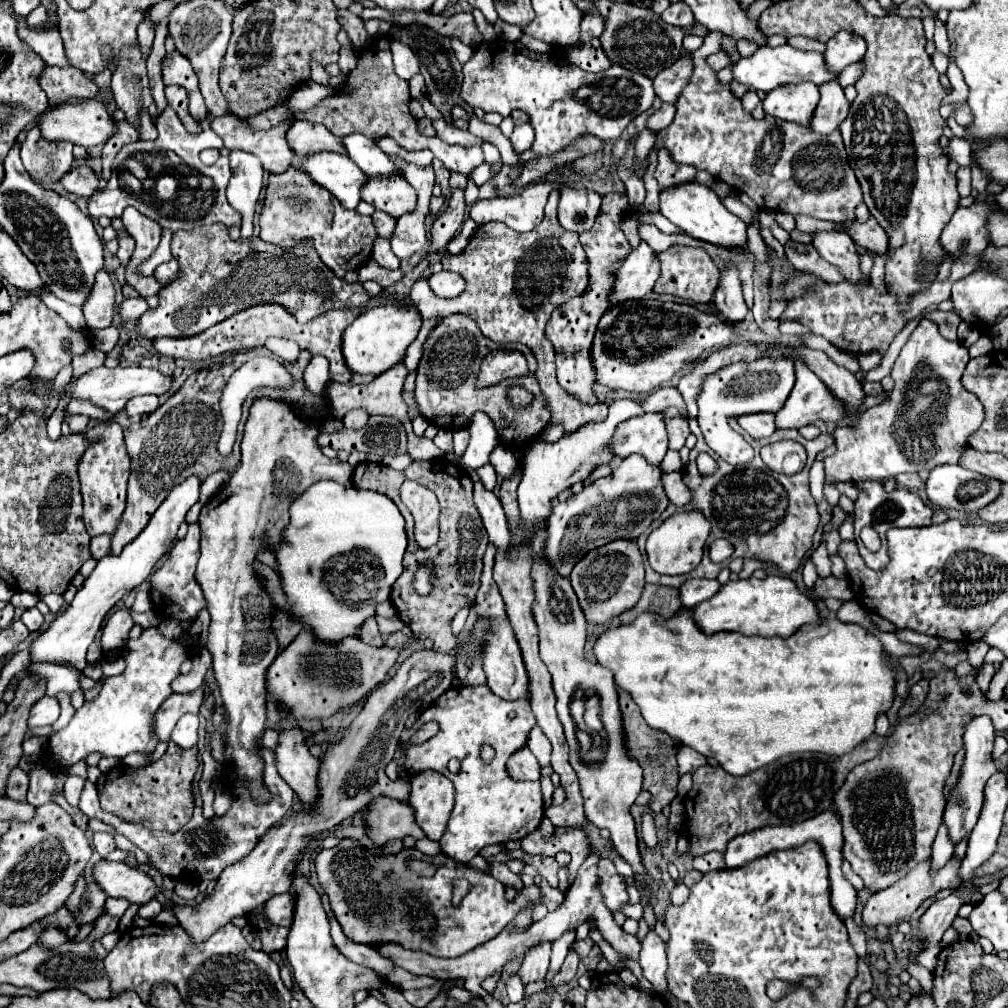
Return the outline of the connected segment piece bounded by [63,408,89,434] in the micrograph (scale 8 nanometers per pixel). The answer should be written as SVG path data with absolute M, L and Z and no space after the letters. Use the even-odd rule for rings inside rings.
M63 408L63 422L67 422L71 426L71 432L85 432L89 418L87 416L79 416L79 414L69 414L67 408Z

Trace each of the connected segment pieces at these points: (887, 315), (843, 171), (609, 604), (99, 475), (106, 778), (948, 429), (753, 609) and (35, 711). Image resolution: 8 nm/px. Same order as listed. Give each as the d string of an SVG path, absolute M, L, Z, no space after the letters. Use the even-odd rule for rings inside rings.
M797 272L797 276L793 280L789 280L789 284L785 286L785 292L791 296L791 300L789 300L781 320L801 322L813 334L823 336L825 340L835 344L839 350L845 350L851 354L871 352L871 350L885 354L887 346L905 328L905 324L909 324L923 308L927 308L931 304L941 304L943 300L947 300L951 296L951 286L953 286L953 284L949 284L949 280L935 282L927 292L913 296L911 304L909 304L909 312L903 314L903 312L899 312L901 308L893 296L889 296L889 294L877 296L877 290L873 286L857 290L847 282L827 284L827 282L813 282L813 280L815 280L813 276L803 274L803 272ZM807 286L815 286L817 292L813 296L801 296L801 294L805 294Z
M709 32L699 50L691 54L693 58L693 76L689 84L683 88L677 104L673 122L657 134L657 142L653 146L655 152L667 150L677 164L689 164L697 170L707 170L713 178L725 182L735 192L747 194L759 210L769 212L787 212L787 214L805 214L819 220L829 222L847 222L855 216L855 206L863 200L859 182L847 162L847 154L843 148L841 132L833 132L829 136L821 136L811 128L803 128L795 122L783 122L773 116L765 116L755 120L749 112L743 110L741 100L733 96L727 84L721 84L717 72L713 72L707 64L707 56L721 50L721 32Z
M615 540L593 552L587 552L569 574L571 586L579 598L585 620L593 626L607 624L611 618L631 610L643 592L643 566L635 542Z
M107 422L87 430L89 438L101 438L93 446L87 448L79 462L81 476L81 492L83 492L83 522L89 536L113 534L121 520L121 512L125 510L127 500L127 478L129 478L129 454L125 450L123 430L117 422Z
M169 742L165 754L143 766L143 768L129 768L125 764L105 772L97 780L99 802L105 812L117 814L133 824L143 824L151 830L167 830L177 832L181 830L195 808L193 800L193 778L197 774L197 748L183 750L177 744Z
M921 320L891 370L895 390L889 394L889 400L865 410L857 428L845 426L835 430L837 452L825 458L825 472L841 482L885 482L901 472L957 464L967 448L969 434L983 422L981 402L961 384L967 362L969 352L965 346L945 340L931 320Z
M767 576L765 580L747 578L747 580L729 580L721 590L705 600L705 604L697 604L693 608L693 620L701 628L703 634L717 632L739 632L745 636L781 636L787 638L797 632L803 624L815 622L819 618L815 602L797 590L795 582L785 576Z
M43 696L31 708L29 728L35 728L35 726L51 726L57 718L59 718L59 702L57 702L57 698Z

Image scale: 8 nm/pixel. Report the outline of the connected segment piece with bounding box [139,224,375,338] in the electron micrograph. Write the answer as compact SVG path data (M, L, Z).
M211 224L211 226L195 228L195 230L175 232L171 250L173 250L173 258L179 262L183 276L159 292L159 306L155 310L147 310L139 318L139 332L147 338L195 336L195 334L207 330L209 326L215 326L221 320L225 320L245 308L251 308L255 304L265 304L265 302L283 304L299 322L309 322L315 316L319 316L327 310L335 310L335 308L355 308L355 306L375 304L375 298L371 298L359 282L347 284L345 280L337 278L309 246L303 246L303 248L297 246L297 248L287 250L287 248L267 244L255 236L249 240L231 240L227 226Z

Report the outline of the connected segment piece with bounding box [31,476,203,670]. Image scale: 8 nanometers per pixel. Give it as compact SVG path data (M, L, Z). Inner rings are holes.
M191 476L189 480L183 480L181 484L177 484L177 488L173 488L169 492L169 496L165 498L165 502L157 508L157 512L149 520L147 528L131 544L127 544L123 548L121 556L105 556L99 560L97 568L85 580L85 584L79 588L73 604L67 608L67 612L59 614L53 620L51 628L41 632L33 640L33 644L31 644L33 662L71 662L79 670L83 670L87 666L87 660L85 660L87 648L95 640L95 636L103 624L103 618L127 592L131 592L141 582L145 582L149 578L151 570L155 568L155 564L159 562L159 558L169 552L171 544L175 542L177 530L185 520L185 514L189 512L189 508L195 502L199 502L201 484L203 484L203 480L199 476Z

